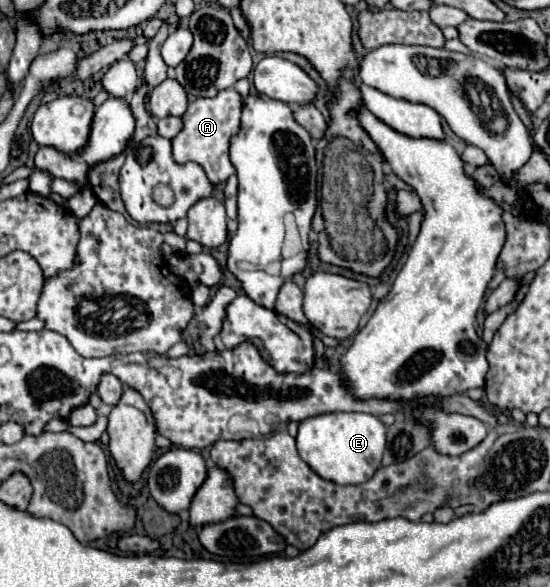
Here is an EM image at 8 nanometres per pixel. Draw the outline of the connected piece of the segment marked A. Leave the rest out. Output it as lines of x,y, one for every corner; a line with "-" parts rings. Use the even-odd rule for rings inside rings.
234,88
220,90
214,98
196,98
188,104
188,110
182,116
182,130
172,140
174,148
174,160
178,164
184,162
198,162
204,172
208,174
208,180
212,184
224,182
232,170
230,162
230,140
240,132
240,112
242,112
242,96

